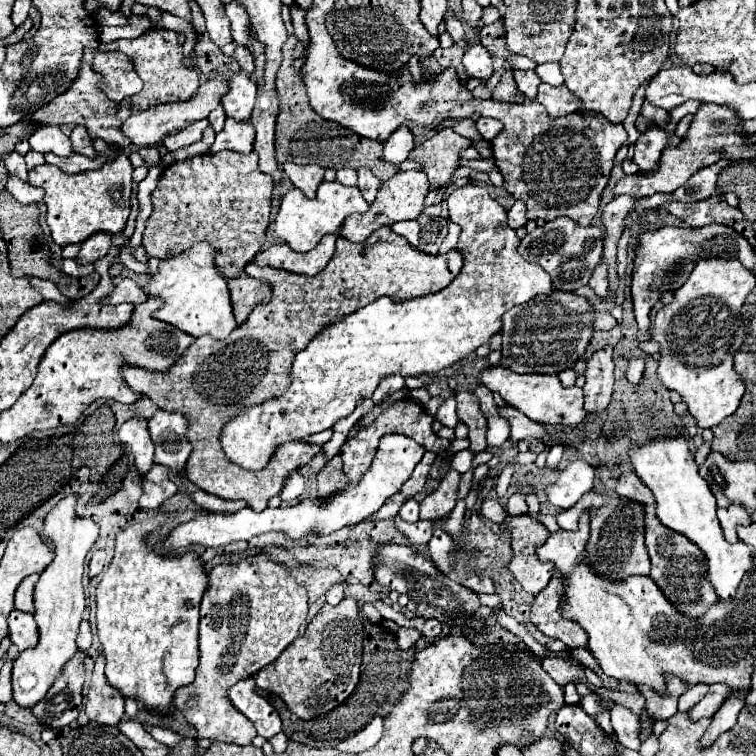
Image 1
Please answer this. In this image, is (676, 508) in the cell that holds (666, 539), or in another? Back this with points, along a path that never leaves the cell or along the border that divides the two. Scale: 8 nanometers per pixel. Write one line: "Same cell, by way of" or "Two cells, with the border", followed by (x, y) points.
Two cells, with the border (635, 473), (651, 490), (656, 503), (656, 514), (659, 521), (665, 527), (687, 537), (691, 543), (697, 545), (705, 554), (707, 576)

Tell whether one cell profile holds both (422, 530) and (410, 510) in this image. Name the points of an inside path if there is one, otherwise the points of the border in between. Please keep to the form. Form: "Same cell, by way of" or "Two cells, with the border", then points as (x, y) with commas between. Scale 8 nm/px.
Two cells, with the border (399, 514), (399, 517), (401, 517), (403, 521), (409, 523), (416, 523), (420, 519)

